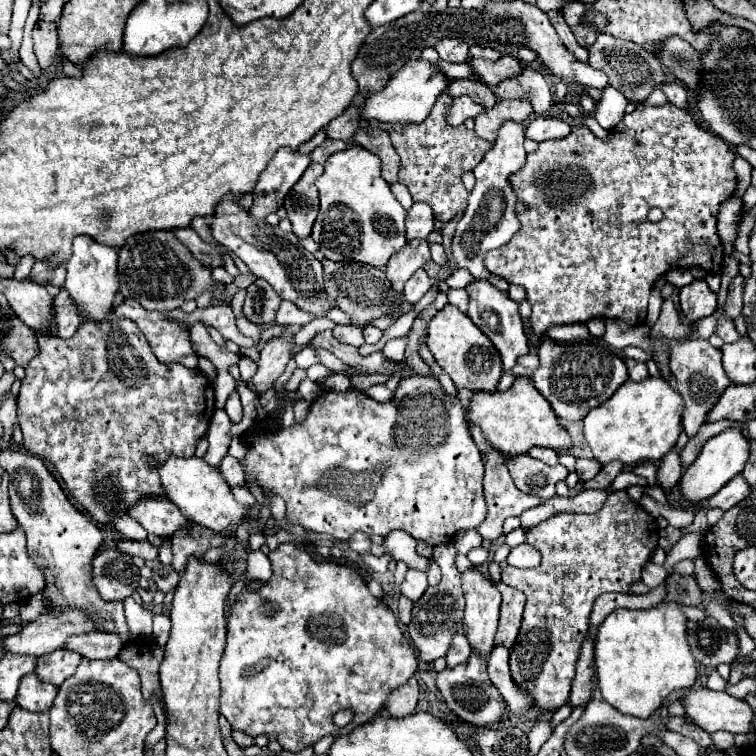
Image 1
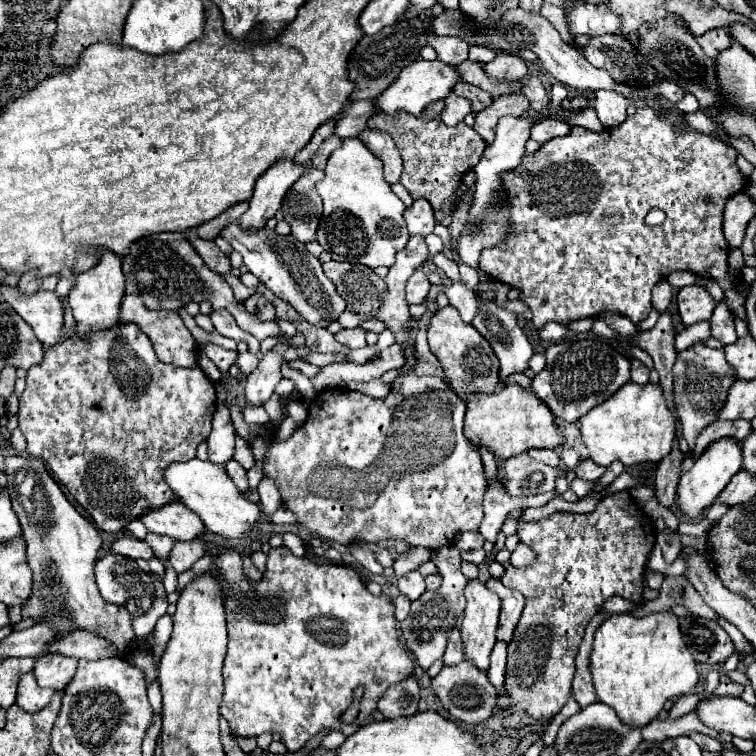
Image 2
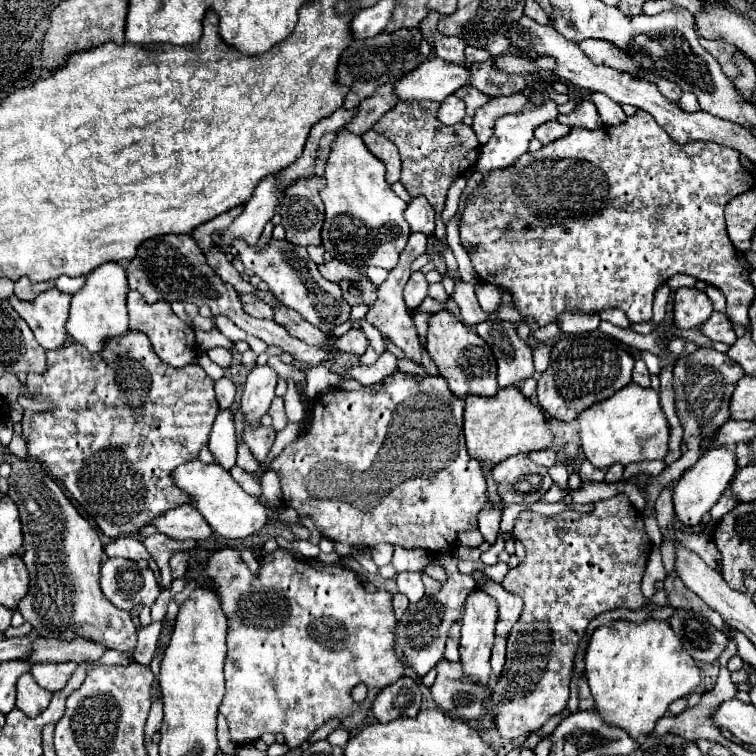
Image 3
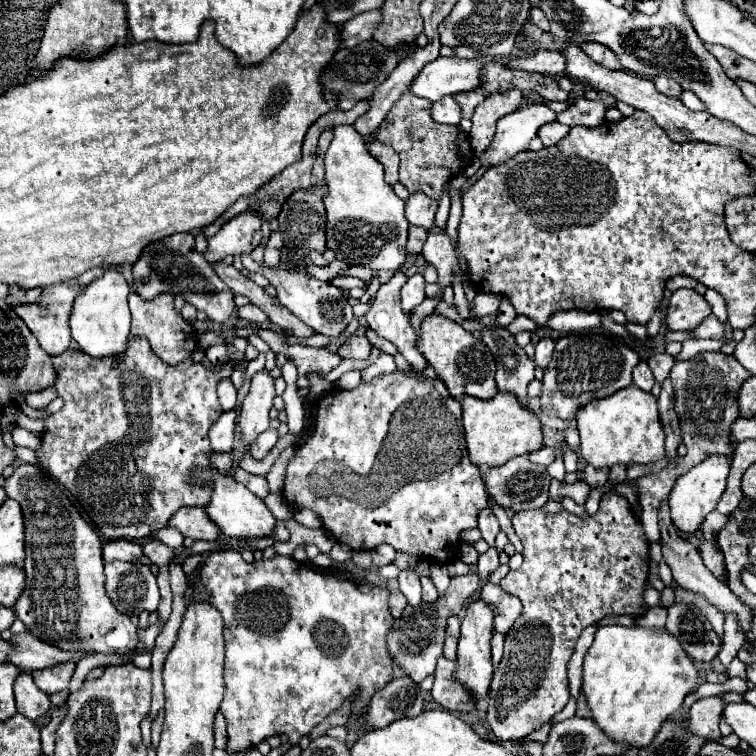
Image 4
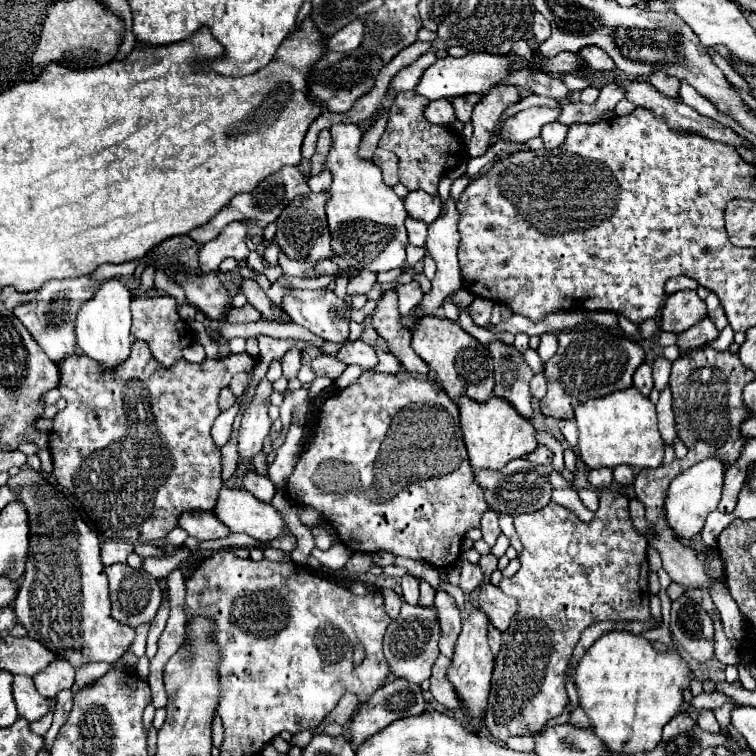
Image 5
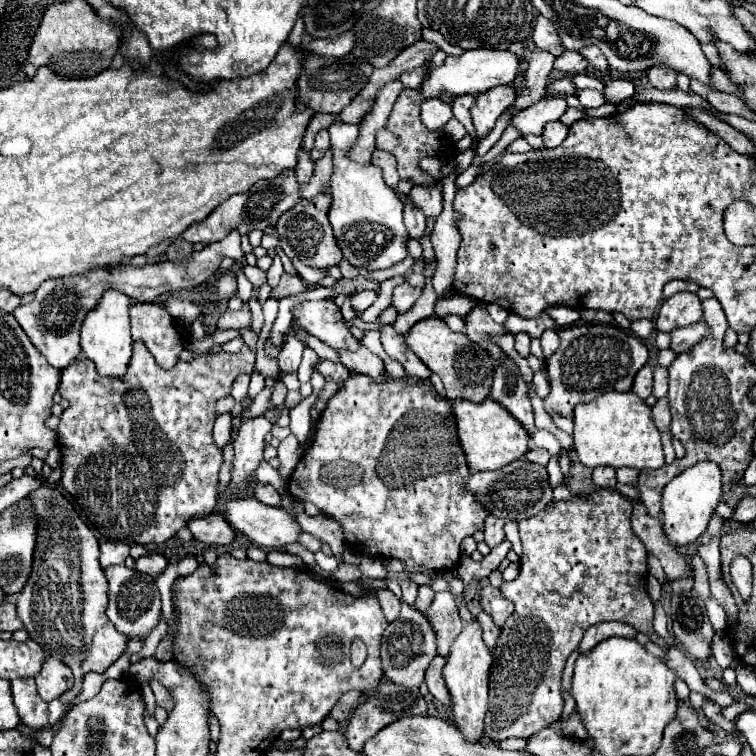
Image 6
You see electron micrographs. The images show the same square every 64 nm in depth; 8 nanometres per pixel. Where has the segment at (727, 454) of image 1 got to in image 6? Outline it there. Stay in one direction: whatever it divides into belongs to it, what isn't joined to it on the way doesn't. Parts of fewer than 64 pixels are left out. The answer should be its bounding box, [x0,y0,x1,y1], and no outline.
[662,462,722,546]

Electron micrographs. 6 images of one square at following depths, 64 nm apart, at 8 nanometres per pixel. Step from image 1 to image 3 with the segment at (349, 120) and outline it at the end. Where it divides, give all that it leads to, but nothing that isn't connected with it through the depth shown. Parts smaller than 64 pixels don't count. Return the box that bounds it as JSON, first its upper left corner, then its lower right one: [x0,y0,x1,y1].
[344,84,394,134]

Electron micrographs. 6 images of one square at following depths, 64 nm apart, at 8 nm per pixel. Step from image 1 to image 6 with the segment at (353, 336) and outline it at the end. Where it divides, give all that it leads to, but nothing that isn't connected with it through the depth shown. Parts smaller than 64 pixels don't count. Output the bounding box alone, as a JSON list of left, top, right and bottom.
[338,344,384,382]

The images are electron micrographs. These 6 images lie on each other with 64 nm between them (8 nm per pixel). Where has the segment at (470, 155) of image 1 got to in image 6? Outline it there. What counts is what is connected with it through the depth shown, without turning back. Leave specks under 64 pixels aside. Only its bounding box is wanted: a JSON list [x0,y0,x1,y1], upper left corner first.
[376,90,454,188]

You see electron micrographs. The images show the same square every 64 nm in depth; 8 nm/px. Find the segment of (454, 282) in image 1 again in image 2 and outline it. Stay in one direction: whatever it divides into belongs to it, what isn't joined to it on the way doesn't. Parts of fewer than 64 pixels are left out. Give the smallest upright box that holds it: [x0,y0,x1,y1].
[458,264,478,290]

